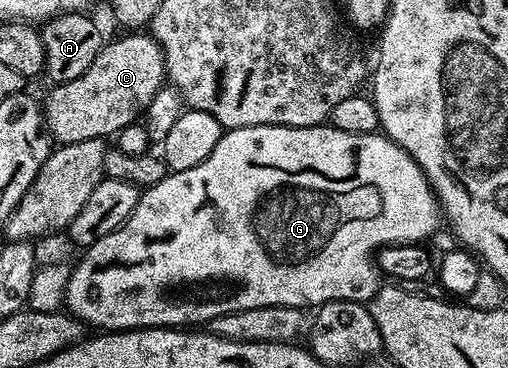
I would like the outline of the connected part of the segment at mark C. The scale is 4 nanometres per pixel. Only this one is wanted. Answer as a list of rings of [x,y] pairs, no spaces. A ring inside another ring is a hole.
[[[149,34],[121,35],[125,36],[102,43],[95,62],[79,78],[50,87],[49,97],[43,100],[43,115],[50,137],[58,145],[116,137],[128,124],[142,119],[145,108],[162,88],[165,59],[157,41]]]

